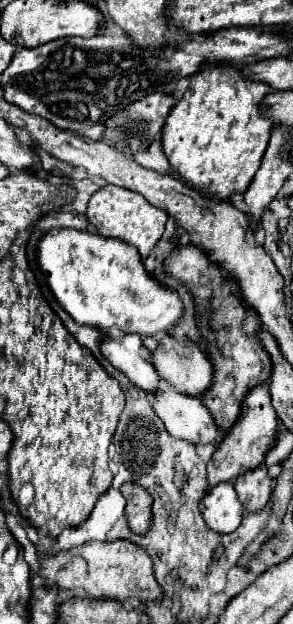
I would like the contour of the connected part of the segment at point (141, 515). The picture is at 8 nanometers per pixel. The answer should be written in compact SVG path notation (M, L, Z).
M124 483L120 487L120 493L126 499L126 509L124 515L128 519L128 527L134 533L146 533L148 527L152 525L152 497L148 491L144 491L144 487L136 485L136 483Z

